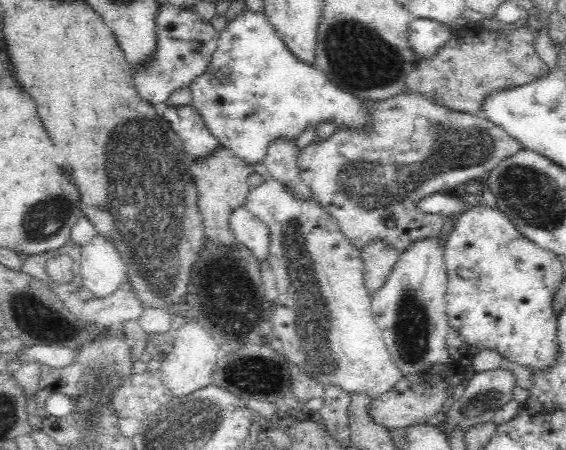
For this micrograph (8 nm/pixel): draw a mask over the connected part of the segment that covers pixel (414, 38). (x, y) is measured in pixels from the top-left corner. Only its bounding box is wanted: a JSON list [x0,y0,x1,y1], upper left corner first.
[408,18,453,60]

